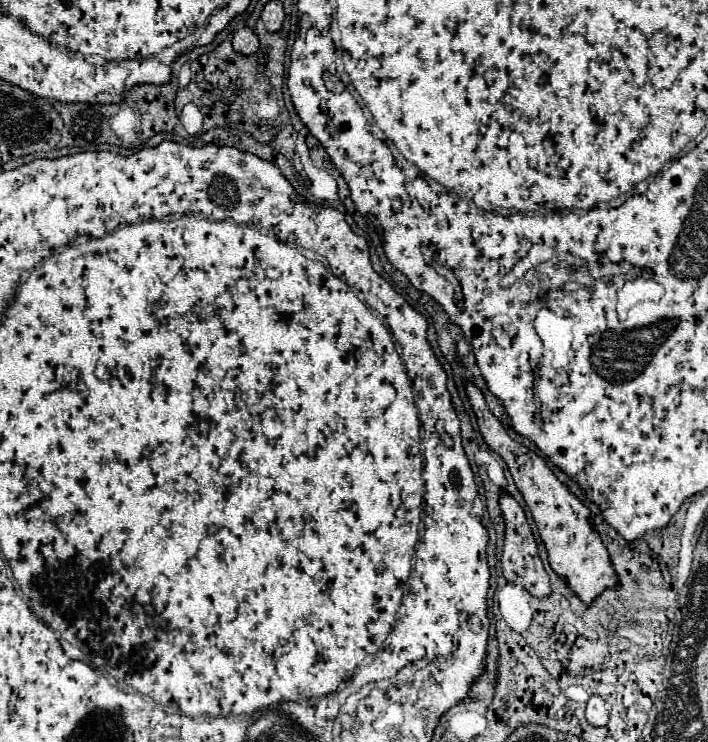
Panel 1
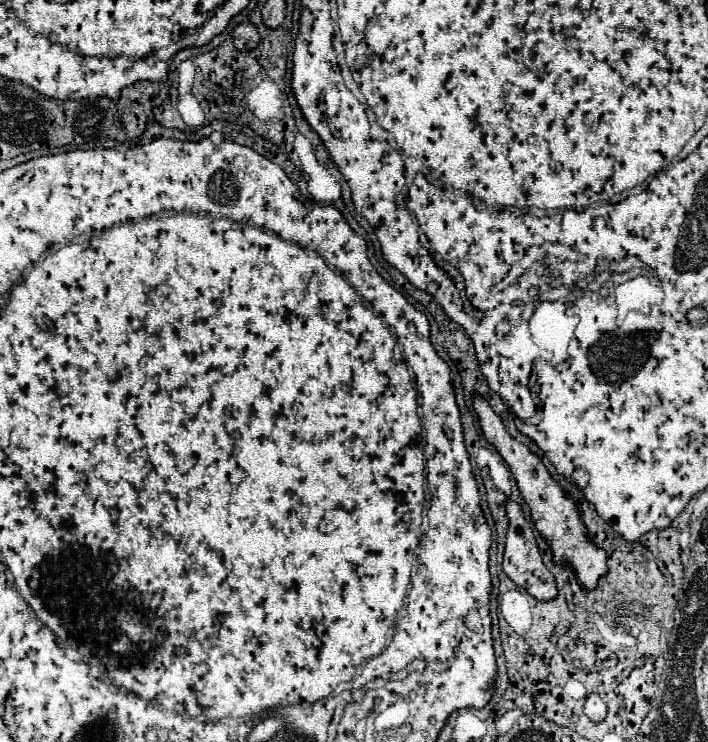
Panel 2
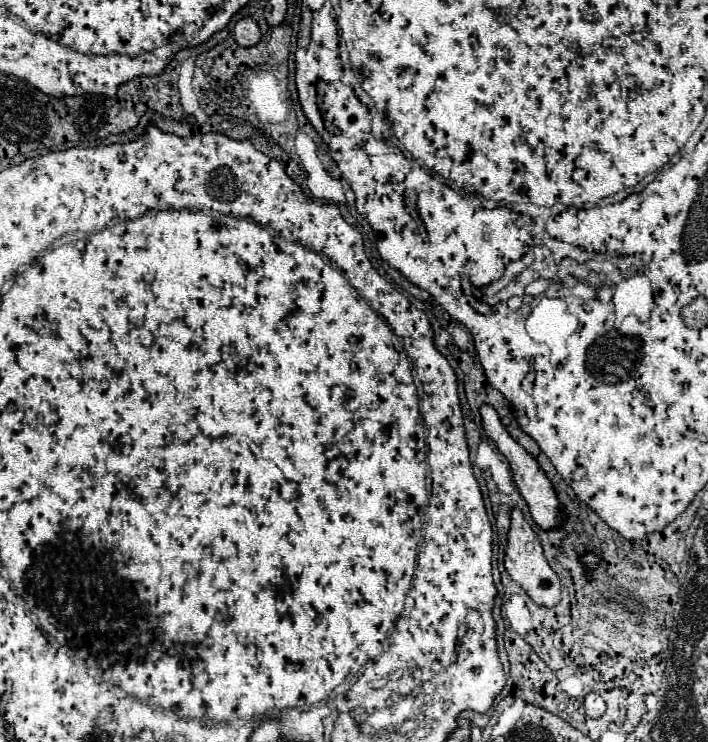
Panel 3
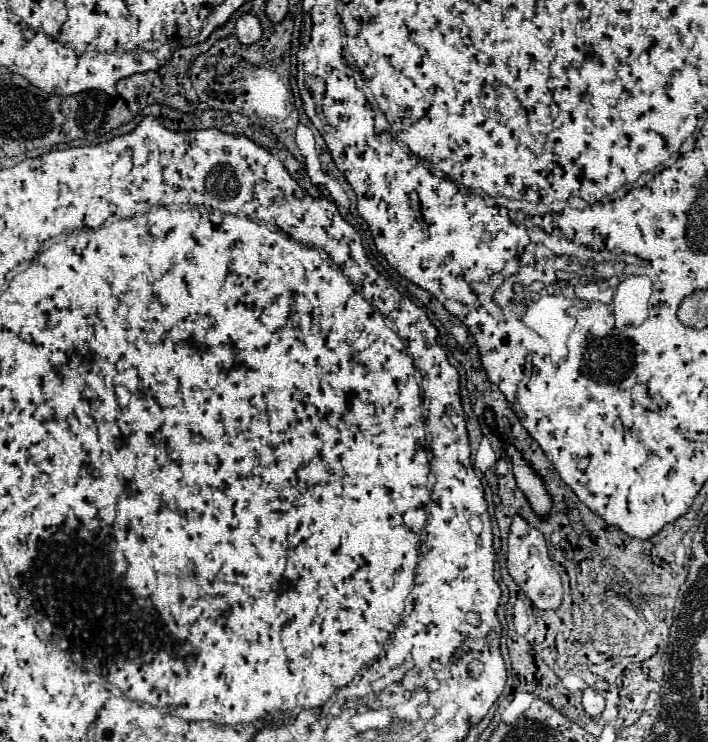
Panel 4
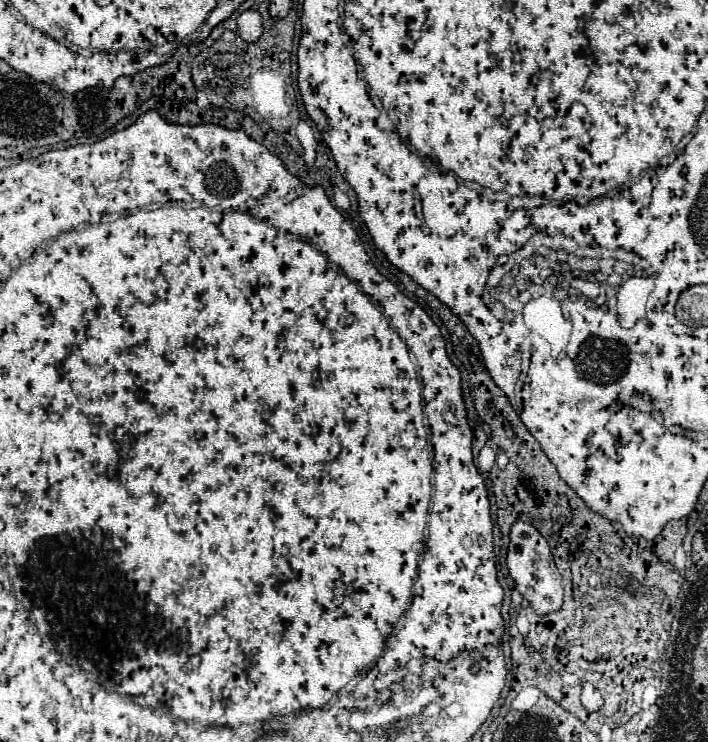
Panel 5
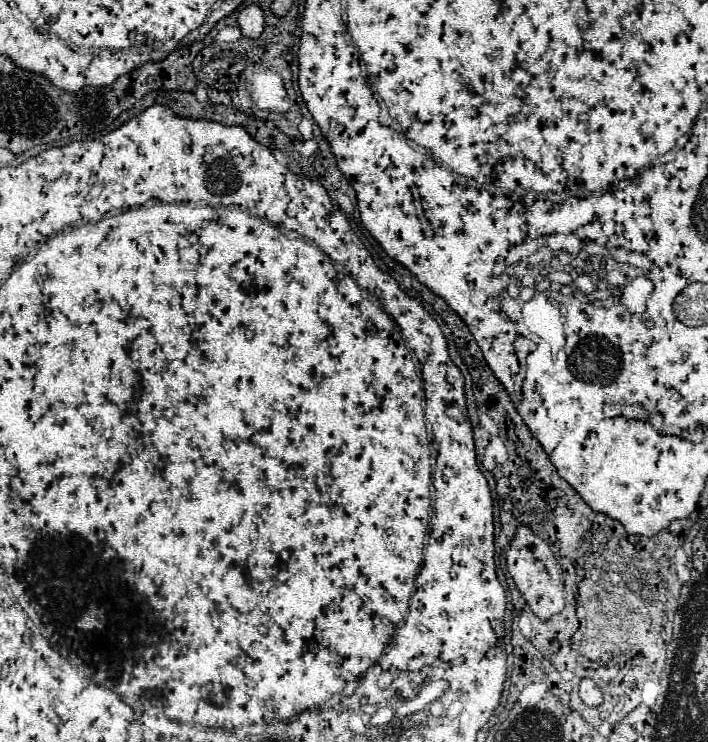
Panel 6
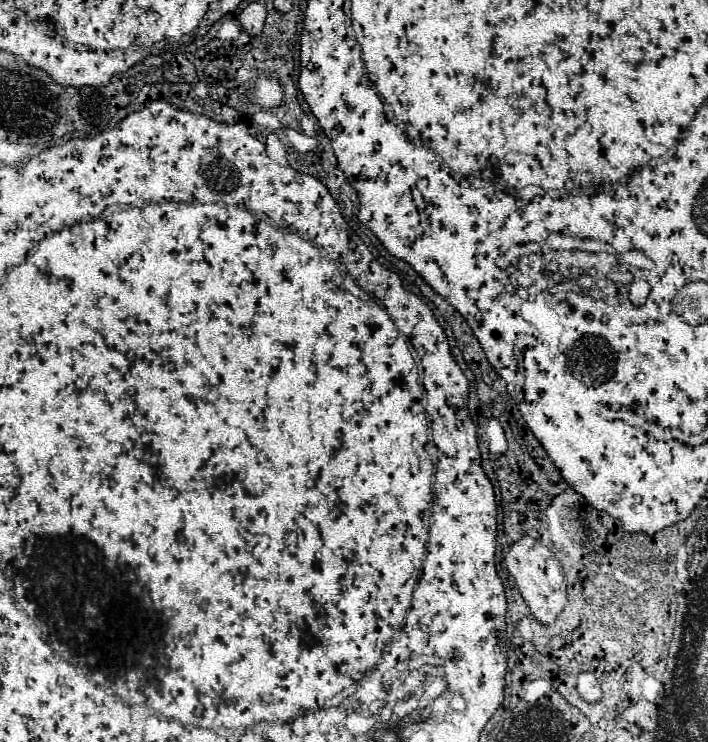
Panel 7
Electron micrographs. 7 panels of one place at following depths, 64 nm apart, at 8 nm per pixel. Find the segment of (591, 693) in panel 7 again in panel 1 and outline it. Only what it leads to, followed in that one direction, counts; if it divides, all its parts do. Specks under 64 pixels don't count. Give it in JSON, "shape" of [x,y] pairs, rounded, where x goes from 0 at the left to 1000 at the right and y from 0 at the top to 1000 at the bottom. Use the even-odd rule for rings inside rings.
{"shape":[[[836,938],[828,949],[828,970],[836,978],[853,978],[859,973],[859,954],[847,938]]]}

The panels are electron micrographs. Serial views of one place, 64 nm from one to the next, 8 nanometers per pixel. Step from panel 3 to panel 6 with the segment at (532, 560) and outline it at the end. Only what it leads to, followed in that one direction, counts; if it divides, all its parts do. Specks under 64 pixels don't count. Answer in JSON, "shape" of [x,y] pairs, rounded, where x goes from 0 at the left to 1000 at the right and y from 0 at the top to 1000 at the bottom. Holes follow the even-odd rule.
{"shape":[[[732,709],[732,717],[729,717],[729,722],[720,733],[720,741],[715,747],[715,757],[718,757],[718,771],[726,779],[732,795],[737,798],[743,814],[751,819],[751,825],[763,836],[774,836],[797,819],[794,765],[788,763],[774,733],[768,728],[763,728],[749,712]]]}

